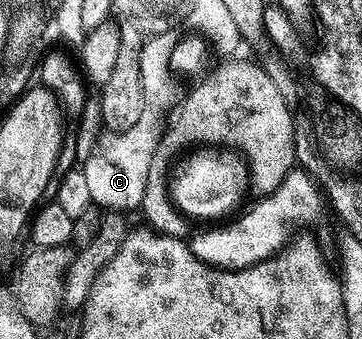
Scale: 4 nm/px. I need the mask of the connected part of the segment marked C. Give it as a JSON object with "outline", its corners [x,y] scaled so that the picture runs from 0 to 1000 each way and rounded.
{"outline":[[[403,319],[378,366],[334,395],[287,386],[254,431],[224,499],[235,513],[251,593],[260,605],[318,625],[373,622],[392,605],[412,484],[439,419],[445,372],[423,319]]]}

